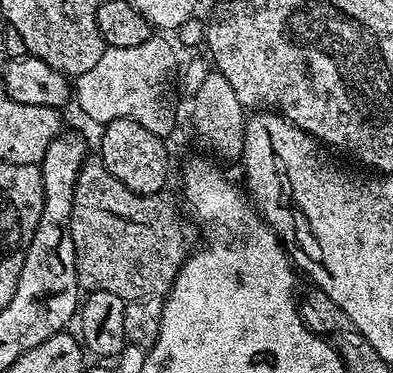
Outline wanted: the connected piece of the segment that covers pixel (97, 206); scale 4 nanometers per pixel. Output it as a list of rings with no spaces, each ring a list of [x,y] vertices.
[[[89,156],[84,159],[79,175],[75,181],[75,191],[73,192],[73,212],[70,216],[70,235],[73,236],[73,244],[75,248],[75,271],[79,277],[80,287],[86,293],[95,293],[97,291],[110,292],[113,296],[121,296],[124,302],[137,301],[147,297],[166,296],[171,290],[171,285],[175,282],[175,277],[179,275],[179,269],[187,261],[192,253],[191,246],[191,230],[187,227],[188,219],[178,214],[176,204],[163,195],[141,195],[133,193],[121,180],[117,180],[115,176],[104,166],[104,162],[98,156]]]

